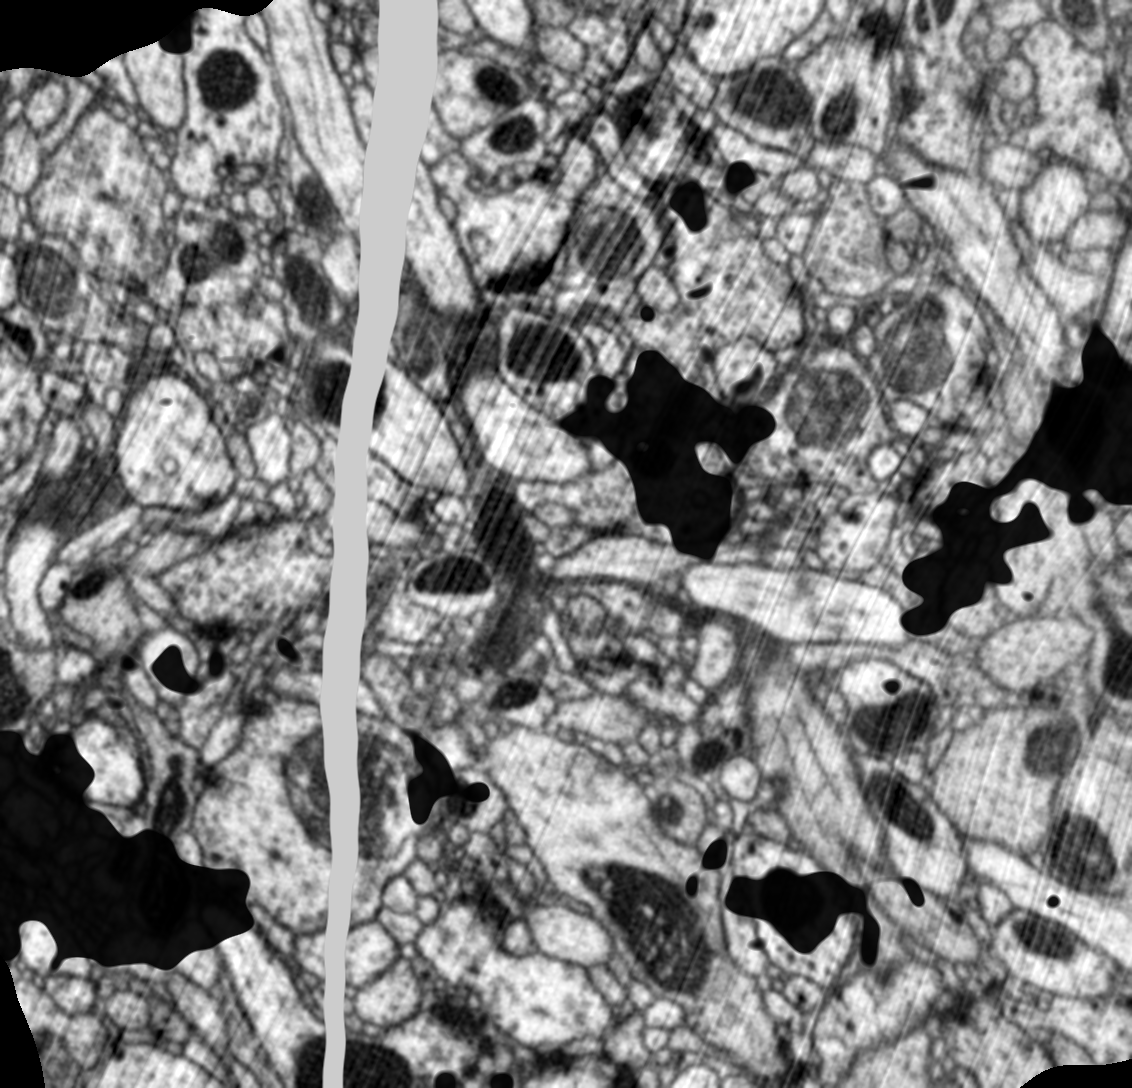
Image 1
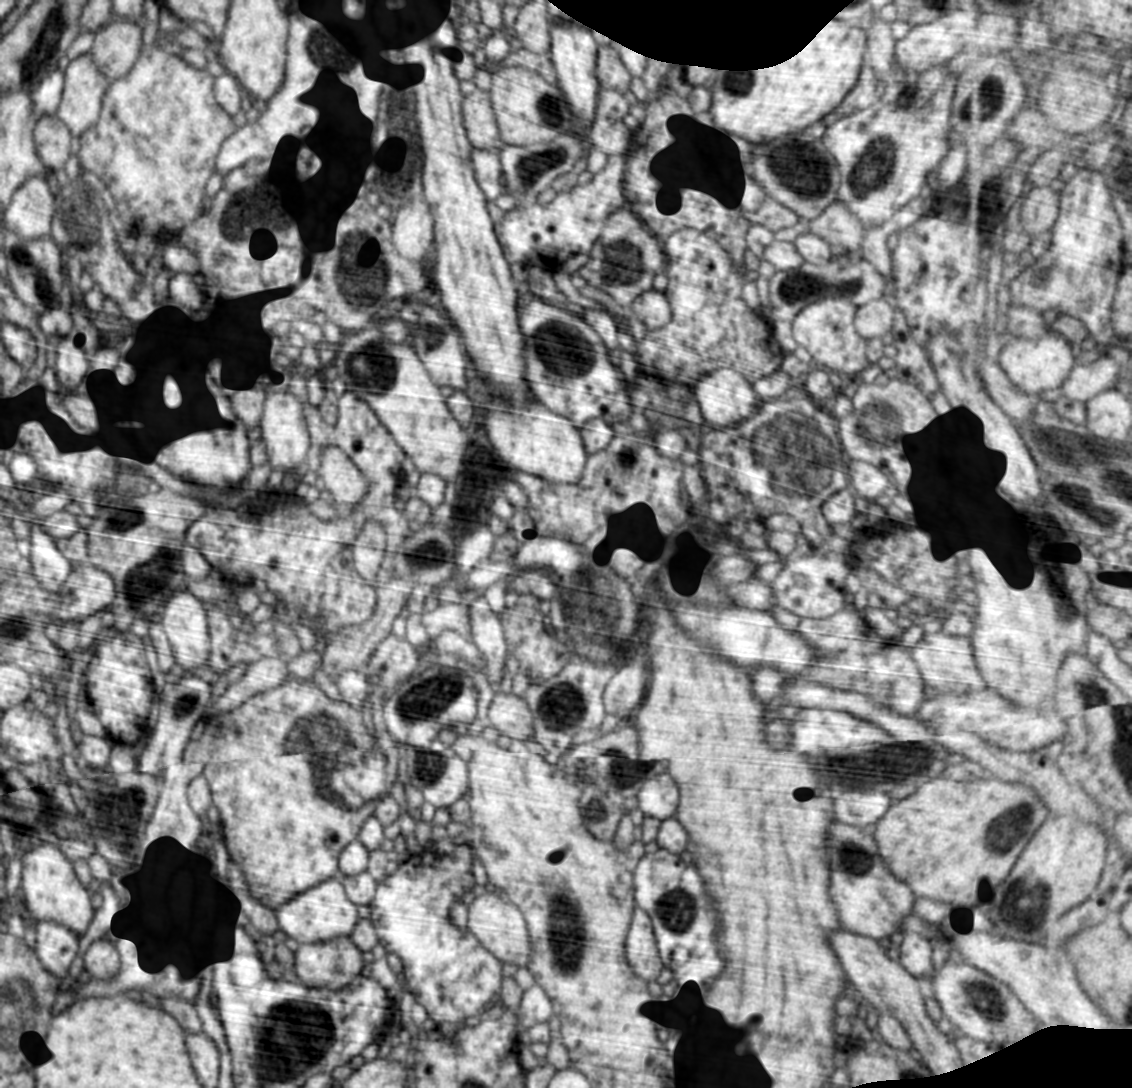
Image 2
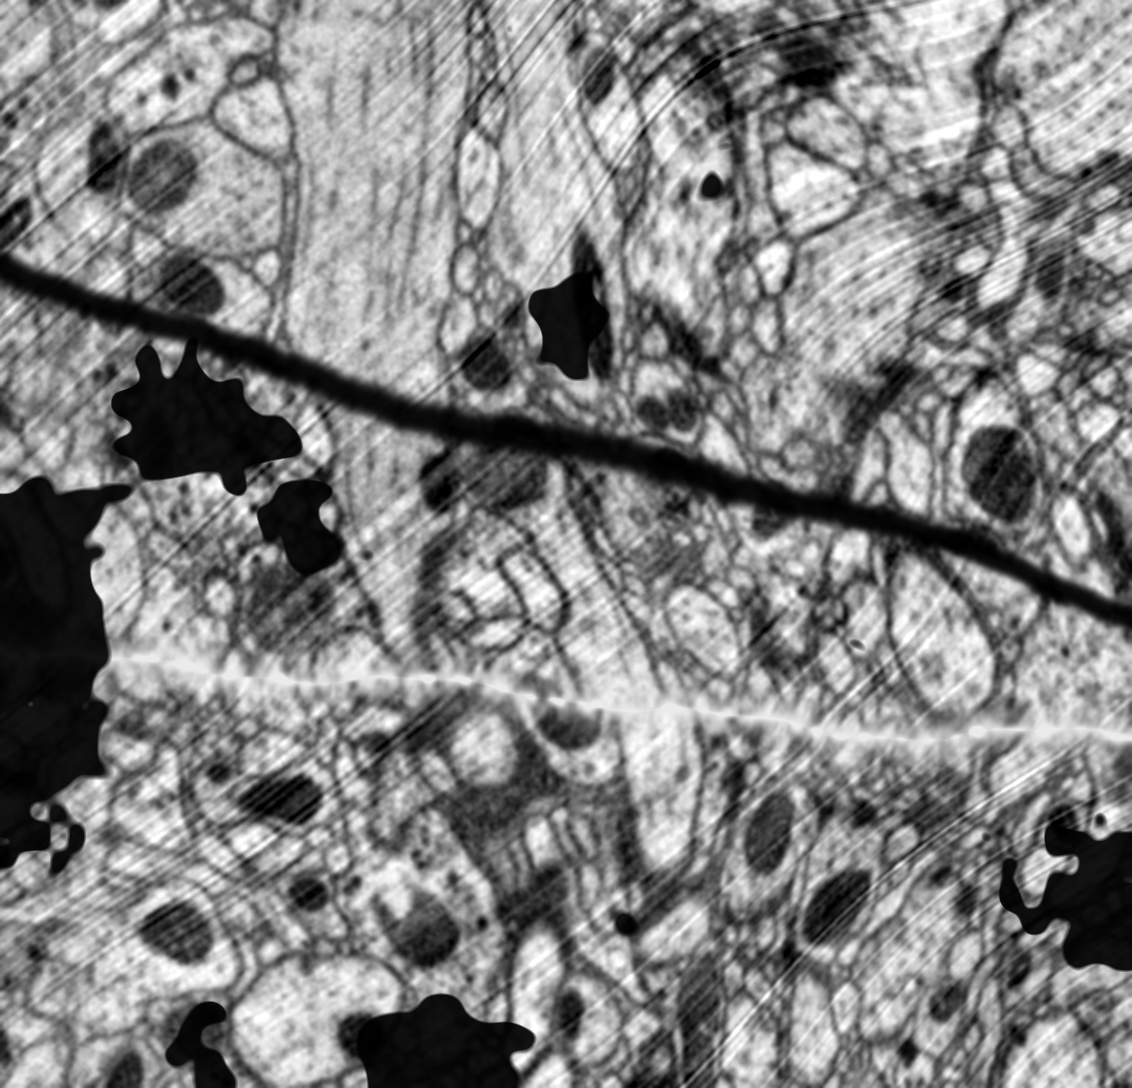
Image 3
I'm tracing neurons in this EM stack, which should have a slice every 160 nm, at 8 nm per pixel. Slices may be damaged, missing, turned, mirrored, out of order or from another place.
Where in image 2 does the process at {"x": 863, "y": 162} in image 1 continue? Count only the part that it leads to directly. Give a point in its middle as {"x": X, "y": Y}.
{"x": 836, "y": 225}

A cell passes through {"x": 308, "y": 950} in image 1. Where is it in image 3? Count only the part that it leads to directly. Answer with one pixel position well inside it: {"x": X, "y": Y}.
{"x": 812, "y": 191}

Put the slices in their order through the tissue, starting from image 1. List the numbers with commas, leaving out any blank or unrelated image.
1, 2, 3

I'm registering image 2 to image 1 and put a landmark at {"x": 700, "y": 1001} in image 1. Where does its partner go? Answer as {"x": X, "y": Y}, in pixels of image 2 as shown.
{"x": 582, "y": 1005}

